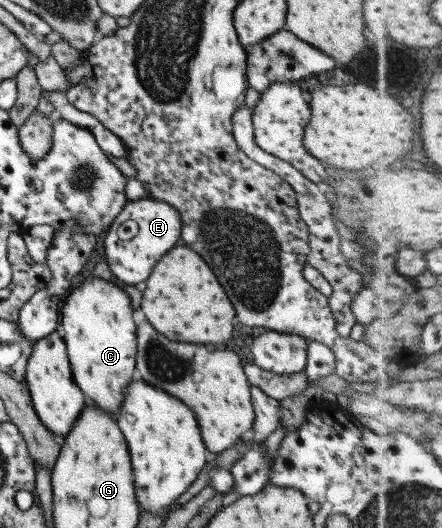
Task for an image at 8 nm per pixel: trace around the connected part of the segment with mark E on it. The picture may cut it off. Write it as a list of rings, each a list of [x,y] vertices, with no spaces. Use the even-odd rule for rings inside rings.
[[[145,196],[142,199],[126,201],[125,206],[115,216],[115,219],[108,227],[107,234],[103,240],[105,262],[109,270],[125,284],[141,287],[141,282],[149,276],[151,266],[169,250],[173,244],[180,240],[181,222],[177,210],[165,201],[150,199]],[[126,220],[133,220],[137,224],[137,233],[129,240],[120,240],[115,234],[118,225]]]

